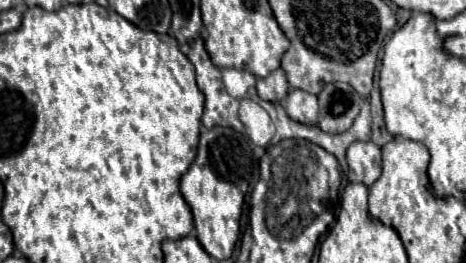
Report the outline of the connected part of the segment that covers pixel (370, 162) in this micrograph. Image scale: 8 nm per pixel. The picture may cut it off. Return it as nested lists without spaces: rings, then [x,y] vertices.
[[[359,141],[347,149],[349,177],[371,187],[381,175],[381,149],[373,141]]]

